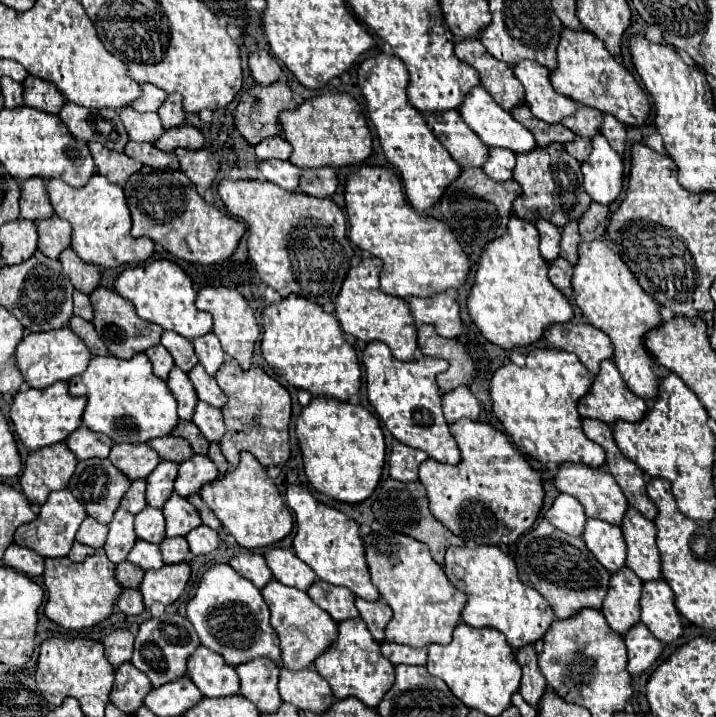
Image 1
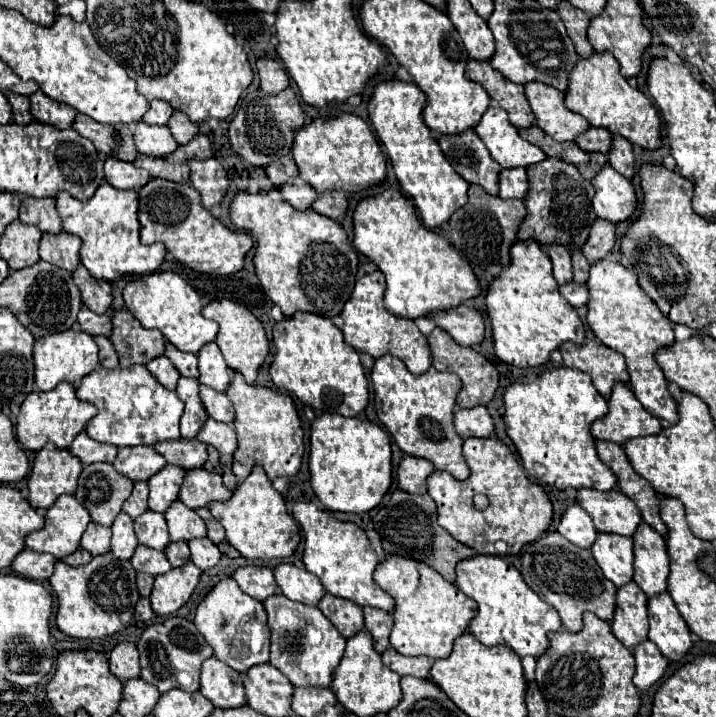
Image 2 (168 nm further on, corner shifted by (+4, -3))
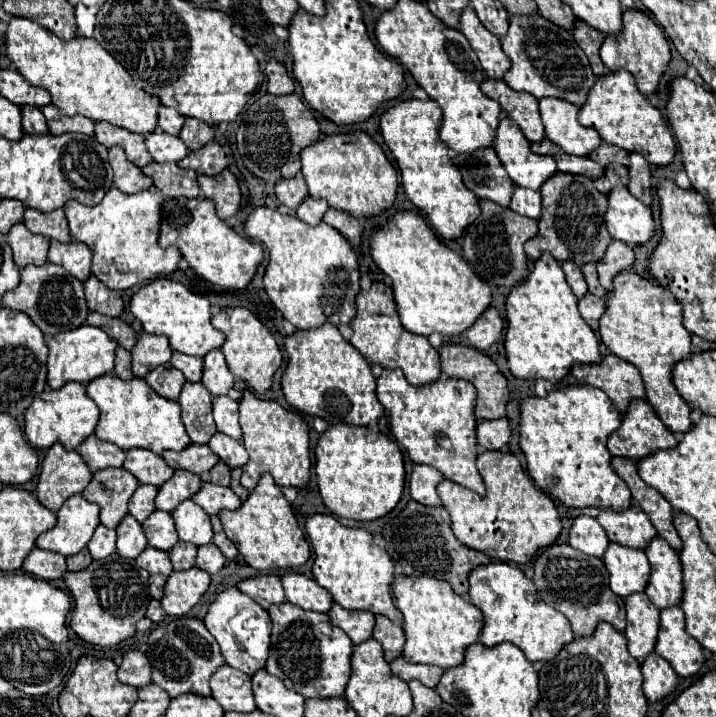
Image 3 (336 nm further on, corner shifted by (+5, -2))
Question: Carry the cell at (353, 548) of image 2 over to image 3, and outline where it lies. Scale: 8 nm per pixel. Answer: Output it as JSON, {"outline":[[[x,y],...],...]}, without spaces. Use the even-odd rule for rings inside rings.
{"outline":[[[309,515],[305,521],[305,531],[315,551],[313,579],[325,587],[333,601],[345,609],[363,609],[375,615],[385,615],[391,621],[401,621],[401,611],[393,605],[389,595],[389,585],[395,577],[391,557],[379,545],[375,545],[373,535],[365,529],[343,527],[333,515]]]}

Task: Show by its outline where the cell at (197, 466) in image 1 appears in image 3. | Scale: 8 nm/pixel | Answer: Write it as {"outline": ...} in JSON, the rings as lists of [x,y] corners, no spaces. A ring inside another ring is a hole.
{"outline":[[[201,481],[201,489],[191,497],[191,501],[209,515],[217,515],[221,509],[237,509],[241,505],[241,499],[229,487],[211,481]]]}

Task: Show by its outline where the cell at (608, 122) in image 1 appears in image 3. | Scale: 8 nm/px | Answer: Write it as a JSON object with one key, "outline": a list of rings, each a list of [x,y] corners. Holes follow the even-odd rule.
{"outline":[[[629,153],[629,191],[645,205],[651,205],[651,165],[639,155]]]}

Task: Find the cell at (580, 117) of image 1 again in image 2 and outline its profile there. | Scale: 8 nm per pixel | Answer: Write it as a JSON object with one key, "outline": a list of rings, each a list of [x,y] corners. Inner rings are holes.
{"outline":[[[590,128],[584,134],[578,136],[576,144],[584,152],[602,152],[608,154],[608,148],[612,148],[612,134],[606,128]]]}

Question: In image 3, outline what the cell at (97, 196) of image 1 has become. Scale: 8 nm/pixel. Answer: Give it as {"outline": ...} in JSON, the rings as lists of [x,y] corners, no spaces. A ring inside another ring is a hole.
{"outline":[[[111,187],[103,201],[95,207],[85,207],[73,199],[65,203],[63,209],[69,221],[71,237],[91,249],[91,273],[101,279],[101,283],[115,291],[121,291],[157,277],[165,277],[177,269],[177,263],[181,259],[179,249],[161,249],[157,243],[161,203],[163,195],[159,193],[143,191],[127,195],[117,187]]]}

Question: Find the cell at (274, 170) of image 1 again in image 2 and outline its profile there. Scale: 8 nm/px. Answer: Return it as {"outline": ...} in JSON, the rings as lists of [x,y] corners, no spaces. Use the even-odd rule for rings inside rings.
{"outline":[[[296,178],[296,180],[292,180],[290,184],[284,184],[282,188],[280,188],[280,194],[282,194],[282,198],[290,204],[290,206],[294,206],[296,210],[310,210],[312,208],[312,204],[316,202],[316,192],[310,188],[310,184],[306,184],[304,180],[300,180],[300,178]]]}

